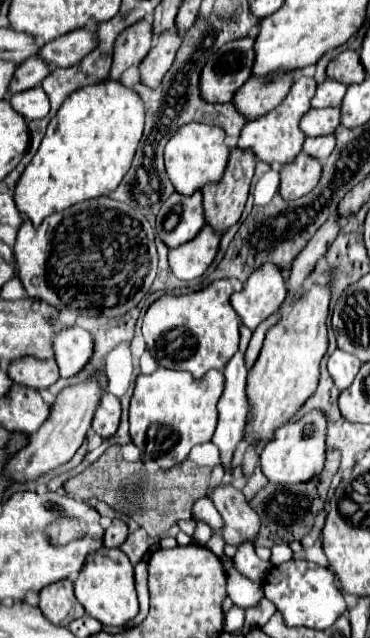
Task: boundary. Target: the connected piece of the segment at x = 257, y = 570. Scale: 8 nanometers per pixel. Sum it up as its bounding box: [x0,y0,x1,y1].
[234,542,270,582]

